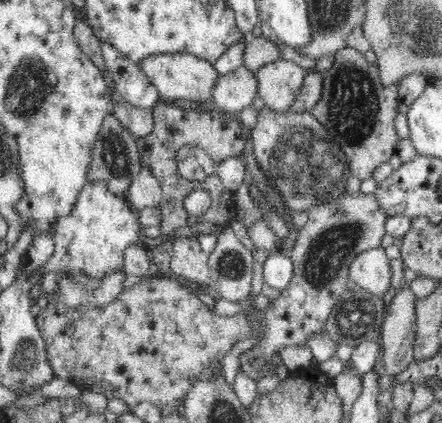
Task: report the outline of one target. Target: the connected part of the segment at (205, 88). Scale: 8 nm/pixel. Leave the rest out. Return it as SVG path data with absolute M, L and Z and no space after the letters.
M189 53L153 54L139 62L142 71L155 84L163 102L171 102L177 98L205 102L211 100L213 88L216 86L219 71L209 59L199 58Z

